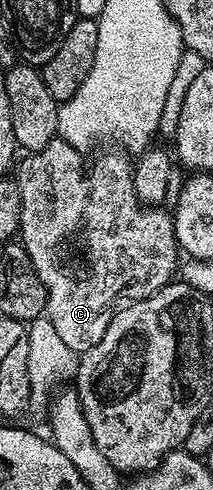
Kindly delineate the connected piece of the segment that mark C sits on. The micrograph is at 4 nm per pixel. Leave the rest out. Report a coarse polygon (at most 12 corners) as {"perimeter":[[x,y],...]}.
{"perimeter":[[58,138],[16,165],[19,240],[78,354],[176,277],[130,159]]}

